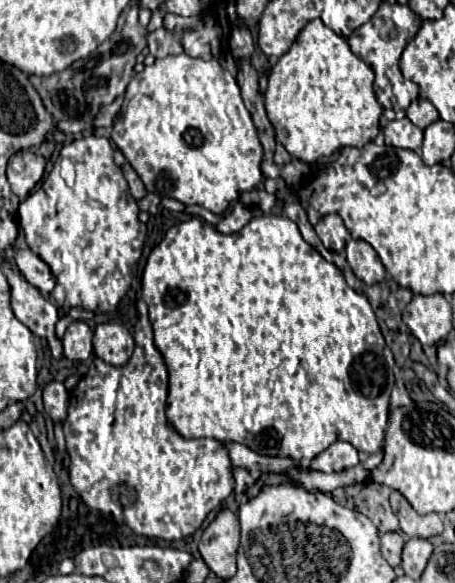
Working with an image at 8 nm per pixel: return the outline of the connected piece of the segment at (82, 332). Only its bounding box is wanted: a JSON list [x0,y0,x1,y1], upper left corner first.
[62,321,92,361]

